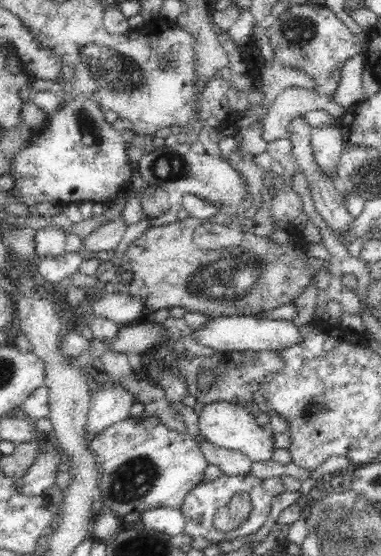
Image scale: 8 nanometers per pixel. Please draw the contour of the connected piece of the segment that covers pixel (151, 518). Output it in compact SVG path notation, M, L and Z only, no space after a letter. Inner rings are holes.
M158 506L140 514L139 526L166 534L176 540L184 533L186 519L181 509Z

